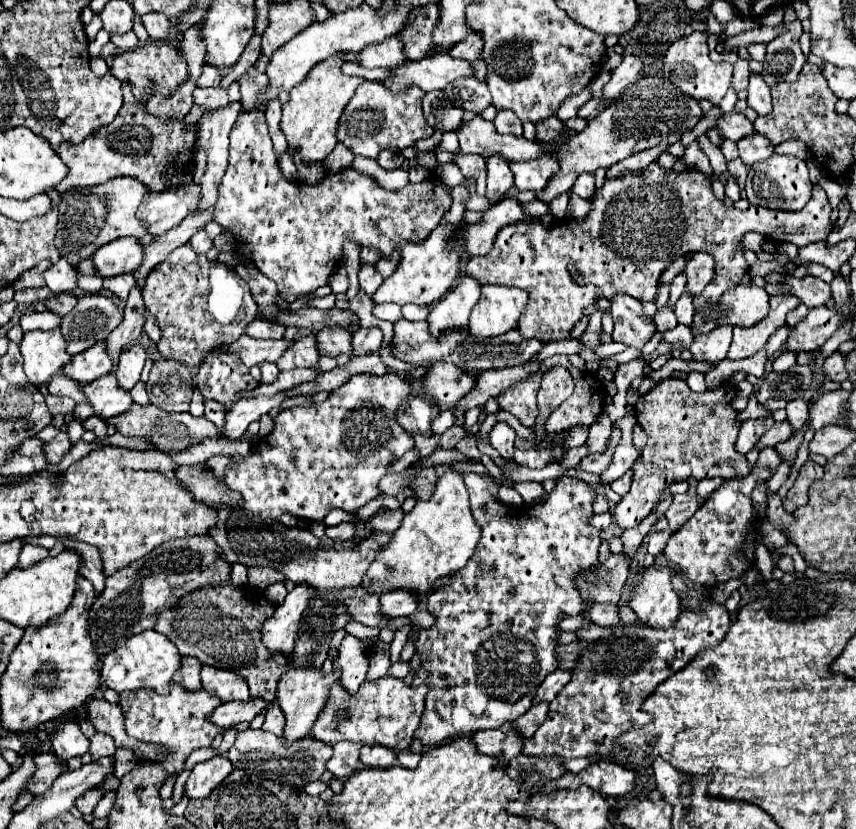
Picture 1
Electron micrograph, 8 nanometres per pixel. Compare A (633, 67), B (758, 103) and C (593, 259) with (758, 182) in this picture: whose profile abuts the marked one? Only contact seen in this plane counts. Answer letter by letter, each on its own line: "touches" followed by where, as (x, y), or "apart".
A: apart
B: apart
C: touches (786, 210)

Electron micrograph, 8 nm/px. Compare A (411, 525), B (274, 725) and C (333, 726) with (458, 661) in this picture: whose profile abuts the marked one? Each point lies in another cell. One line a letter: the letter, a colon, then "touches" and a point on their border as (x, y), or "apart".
A: touches (477, 522)
B: apart
C: touches (423, 707)

